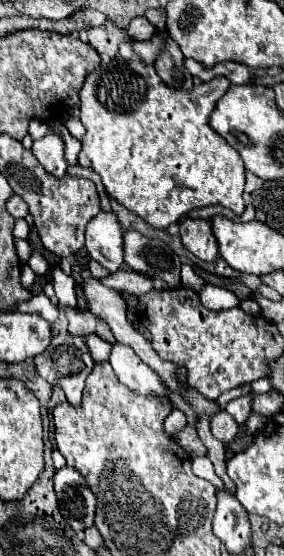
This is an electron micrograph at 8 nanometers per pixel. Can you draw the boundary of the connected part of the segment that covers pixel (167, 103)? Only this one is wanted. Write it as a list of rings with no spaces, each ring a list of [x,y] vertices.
[[[165,33],[163,37],[151,37],[149,41],[131,41],[133,51],[141,61],[113,59],[109,65],[87,73],[85,85],[79,93],[81,123],[87,129],[81,139],[83,147],[79,153],[79,165],[91,165],[113,199],[157,229],[167,229],[191,209],[207,205],[223,205],[241,215],[245,209],[245,165],[239,153],[209,127],[209,115],[231,83],[225,77],[213,77],[209,83],[195,85],[193,89],[173,89],[165,85],[153,69],[163,39]]]

